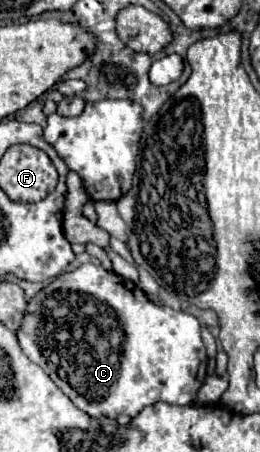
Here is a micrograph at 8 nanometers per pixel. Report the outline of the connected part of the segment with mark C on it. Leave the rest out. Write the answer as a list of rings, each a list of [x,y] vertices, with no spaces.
[[[82,264],[72,272],[60,274],[56,280],[52,280],[48,286],[44,286],[28,302],[28,308],[24,312],[24,318],[22,318],[22,324],[20,324],[18,332],[16,332],[16,336],[18,336],[18,342],[20,342],[22,350],[24,350],[24,354],[52,378],[52,382],[76,404],[76,408],[80,408],[82,412],[86,412],[86,414],[90,414],[94,418],[100,418],[100,416],[118,418],[120,414],[128,414],[128,416],[134,418],[142,408],[146,408],[150,404],[156,404],[156,402],[168,402],[168,404],[176,404],[176,406],[192,404],[196,394],[198,394],[198,390],[200,390],[200,386],[206,380],[208,356],[206,356],[206,350],[204,350],[204,344],[202,344],[202,338],[200,338],[200,322],[194,316],[190,316],[190,314],[186,314],[182,310],[176,312],[170,306],[152,304],[136,284],[132,284],[130,280],[120,278],[114,272],[104,270],[100,264]]]

